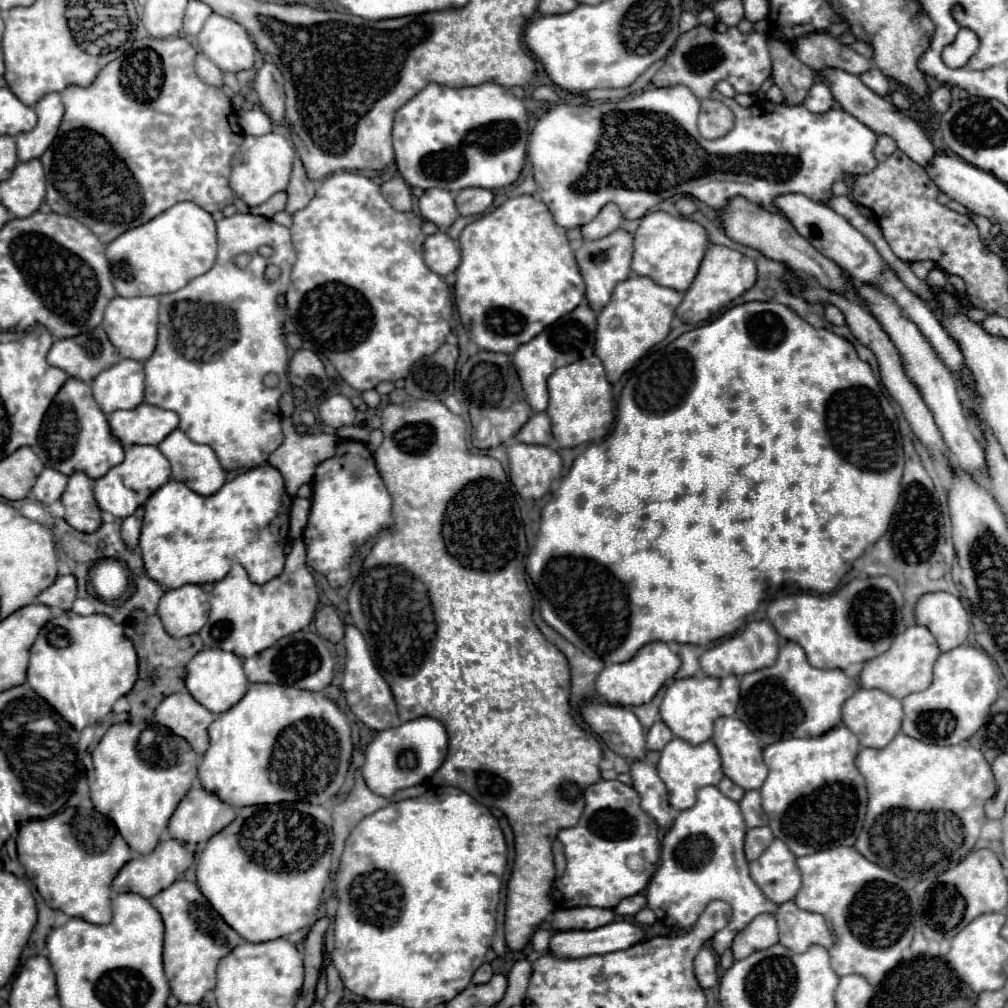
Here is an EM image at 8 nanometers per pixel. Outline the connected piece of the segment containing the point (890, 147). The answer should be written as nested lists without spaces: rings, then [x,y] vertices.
[[[879,136],[877,146],[875,146],[875,158],[881,162],[881,160],[889,158],[895,150],[897,150],[897,144],[891,136]]]

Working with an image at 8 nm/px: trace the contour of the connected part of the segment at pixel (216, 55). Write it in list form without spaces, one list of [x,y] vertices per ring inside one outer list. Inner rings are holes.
[[[219,14],[207,18],[205,26],[197,34],[197,48],[211,58],[221,72],[237,74],[241,70],[251,70],[255,64],[255,44],[247,30]]]

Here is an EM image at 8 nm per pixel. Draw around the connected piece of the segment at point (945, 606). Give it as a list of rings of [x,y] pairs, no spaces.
[[[933,592],[921,596],[915,606],[917,624],[923,624],[937,638],[941,652],[953,650],[967,642],[971,614],[963,608],[961,600],[947,592]]]

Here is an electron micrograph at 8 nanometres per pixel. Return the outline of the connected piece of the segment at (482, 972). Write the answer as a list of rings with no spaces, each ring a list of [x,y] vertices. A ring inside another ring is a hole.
[[[485,962],[483,966],[479,966],[479,970],[473,974],[473,984],[485,984],[485,982],[489,982],[491,980],[491,976],[493,976],[493,968],[491,968],[491,964],[489,962]]]

